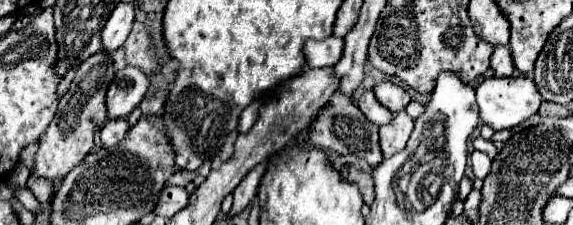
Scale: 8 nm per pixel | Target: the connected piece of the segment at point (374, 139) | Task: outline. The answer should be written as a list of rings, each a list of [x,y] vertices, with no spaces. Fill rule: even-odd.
[[[333,94],[329,102],[319,110],[317,118],[309,128],[309,144],[323,150],[333,150],[337,154],[357,154],[359,158],[365,158],[371,168],[375,168],[383,160],[379,148],[379,134],[371,134],[371,122],[367,118],[357,120],[357,114],[361,114],[361,110],[353,104],[351,96]]]

